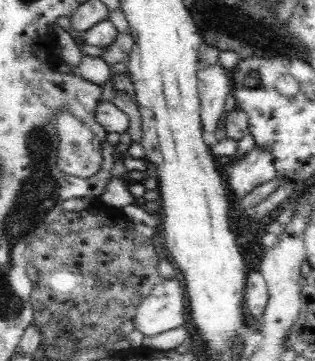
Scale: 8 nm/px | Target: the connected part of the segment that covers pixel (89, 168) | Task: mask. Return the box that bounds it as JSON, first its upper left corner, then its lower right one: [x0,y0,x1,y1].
[51,110,104,178]

